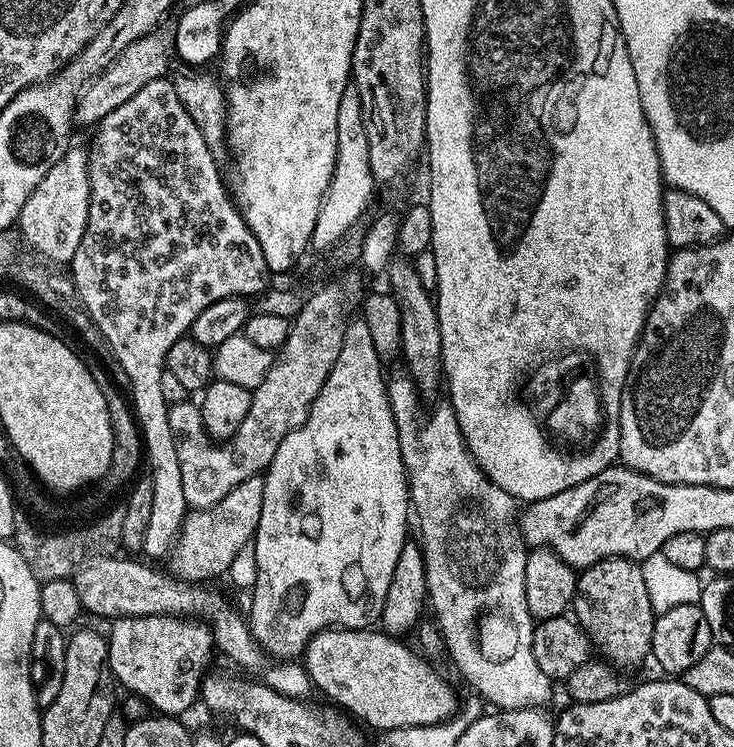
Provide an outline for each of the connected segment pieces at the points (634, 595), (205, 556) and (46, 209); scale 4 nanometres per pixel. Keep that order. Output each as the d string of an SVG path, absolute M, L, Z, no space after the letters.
M609 556L607 560L599 560L596 564L583 569L576 581L576 599L572 601L571 611L581 628L591 639L602 644L610 656L611 663L636 664L643 656L647 657L652 650L652 627L656 625L657 614L650 606L650 598L646 594L646 581L642 579L640 564L635 560L626 560L622 556Z
M247 485L238 487L222 502L207 510L192 510L185 515L184 524L180 527L178 545L174 556L176 564L180 567L179 575L189 582L200 582L210 576L222 576L227 573L228 567L238 558L238 550L242 546L253 543L258 530L258 518L262 514L262 495L250 498L247 496Z
M69 147L64 156L47 171L47 176L31 192L20 211L18 227L25 243L53 263L71 263L85 236L92 197L90 170L87 150Z

